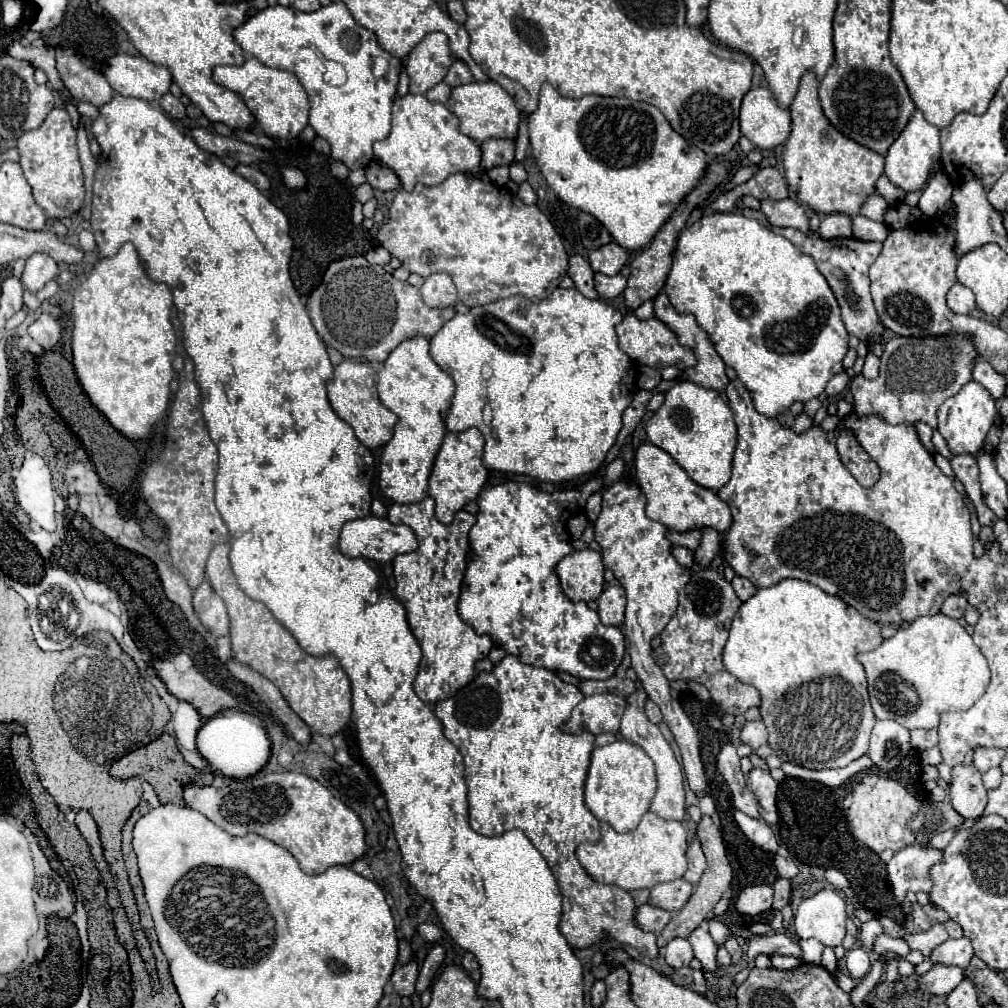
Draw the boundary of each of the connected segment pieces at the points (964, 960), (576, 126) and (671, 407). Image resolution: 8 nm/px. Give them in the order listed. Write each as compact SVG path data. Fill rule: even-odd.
M962 936L958 940L950 938L944 944L940 944L940 948L936 948L936 952L932 952L930 960L934 964L938 962L938 964L948 964L948 966L960 966L962 970L966 970L972 956L974 956L972 942L966 936Z
M546 82L540 88L540 104L528 118L528 128L532 154L548 186L568 206L584 210L600 220L626 250L642 250L652 242L654 234L668 220L678 202L698 184L706 168L706 154L674 132L664 114L646 102L604 96L572 100L560 96Z
M678 382L666 392L666 400L646 424L648 440L668 452L700 486L718 492L730 480L730 464L736 448L736 424L724 398L694 382Z

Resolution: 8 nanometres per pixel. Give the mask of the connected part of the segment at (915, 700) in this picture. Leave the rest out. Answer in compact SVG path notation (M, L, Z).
M934 614L916 618L908 628L884 640L876 650L858 654L866 676L874 716L896 720L910 732L914 728L936 728L940 714L968 710L988 686L990 670L986 658L958 620Z

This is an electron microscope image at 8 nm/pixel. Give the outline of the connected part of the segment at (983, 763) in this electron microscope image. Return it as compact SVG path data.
M976 748L972 764L980 772L986 772L986 770L998 766L1002 762L1002 758L1004 758L1004 750L1000 750L1000 748Z

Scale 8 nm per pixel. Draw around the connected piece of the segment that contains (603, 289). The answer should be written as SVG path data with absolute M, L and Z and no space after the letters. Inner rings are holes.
M596 274L594 276L594 284L596 290L602 298L616 298L624 292L626 288L626 278L622 274L618 276L604 276L604 274Z

